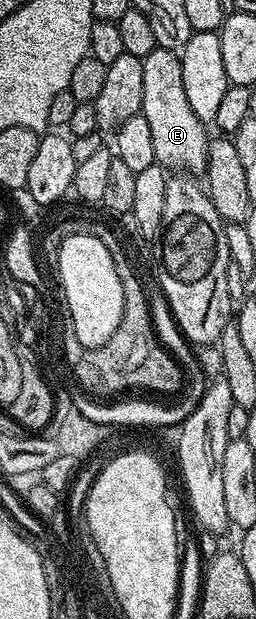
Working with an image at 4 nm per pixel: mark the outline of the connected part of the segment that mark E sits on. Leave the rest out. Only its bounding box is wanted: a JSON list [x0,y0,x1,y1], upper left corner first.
[140,47,209,177]

